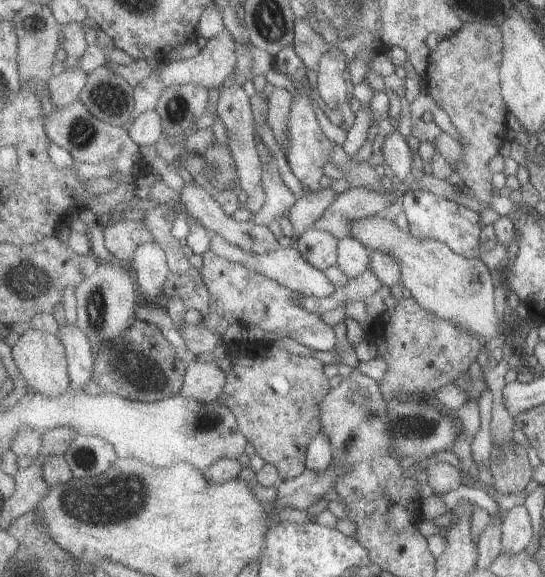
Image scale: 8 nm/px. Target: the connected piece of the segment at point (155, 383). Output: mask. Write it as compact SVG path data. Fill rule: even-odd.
M137 320L125 334L111 340L111 344L103 344L94 354L93 376L85 392L90 395L112 393L142 402L176 396L182 391L187 368L185 362L178 360L177 351L155 324Z

